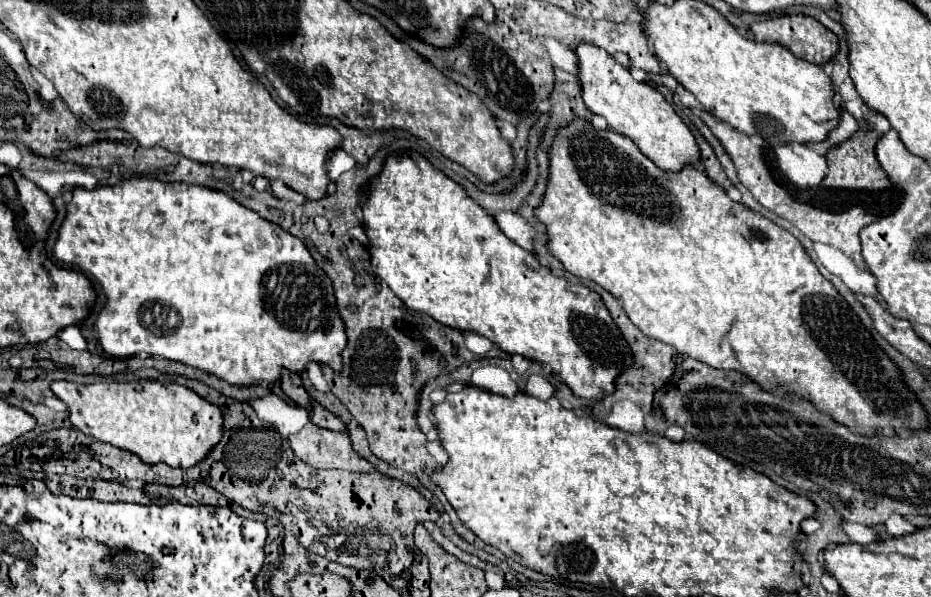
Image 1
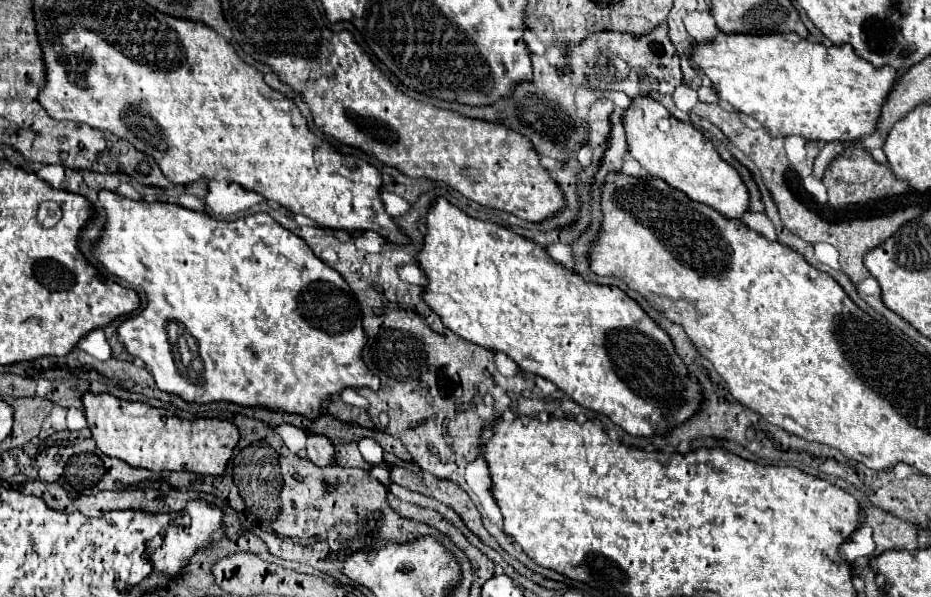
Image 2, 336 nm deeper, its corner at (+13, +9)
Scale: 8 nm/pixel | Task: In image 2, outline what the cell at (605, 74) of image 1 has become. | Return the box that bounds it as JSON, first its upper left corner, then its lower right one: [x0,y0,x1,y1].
[623,95,749,219]

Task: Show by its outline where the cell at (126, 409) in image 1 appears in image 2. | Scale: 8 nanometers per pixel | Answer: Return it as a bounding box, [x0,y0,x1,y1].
[81,391,239,475]

